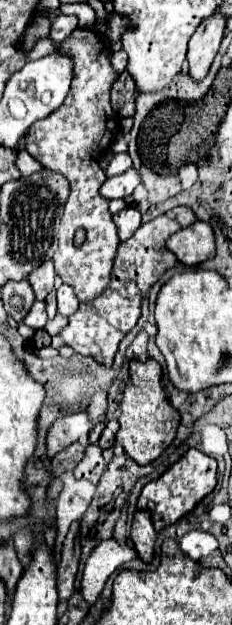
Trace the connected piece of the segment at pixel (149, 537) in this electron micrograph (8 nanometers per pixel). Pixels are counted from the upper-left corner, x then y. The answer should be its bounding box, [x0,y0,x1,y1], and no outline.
[130,511,156,563]

